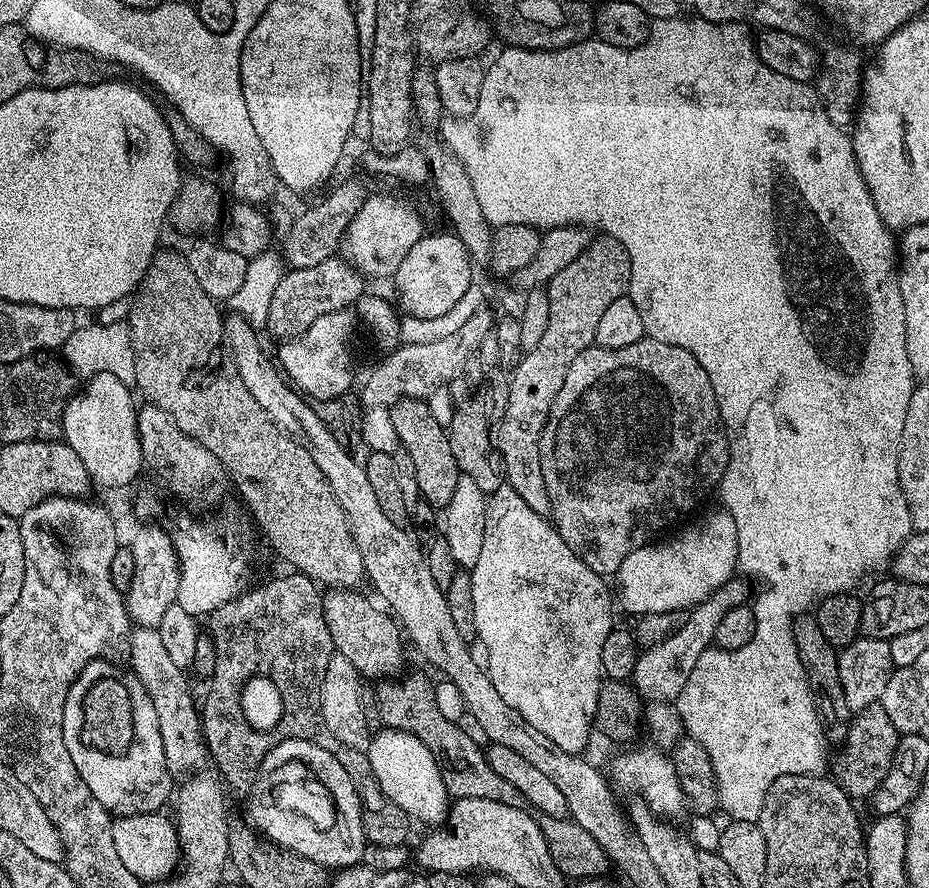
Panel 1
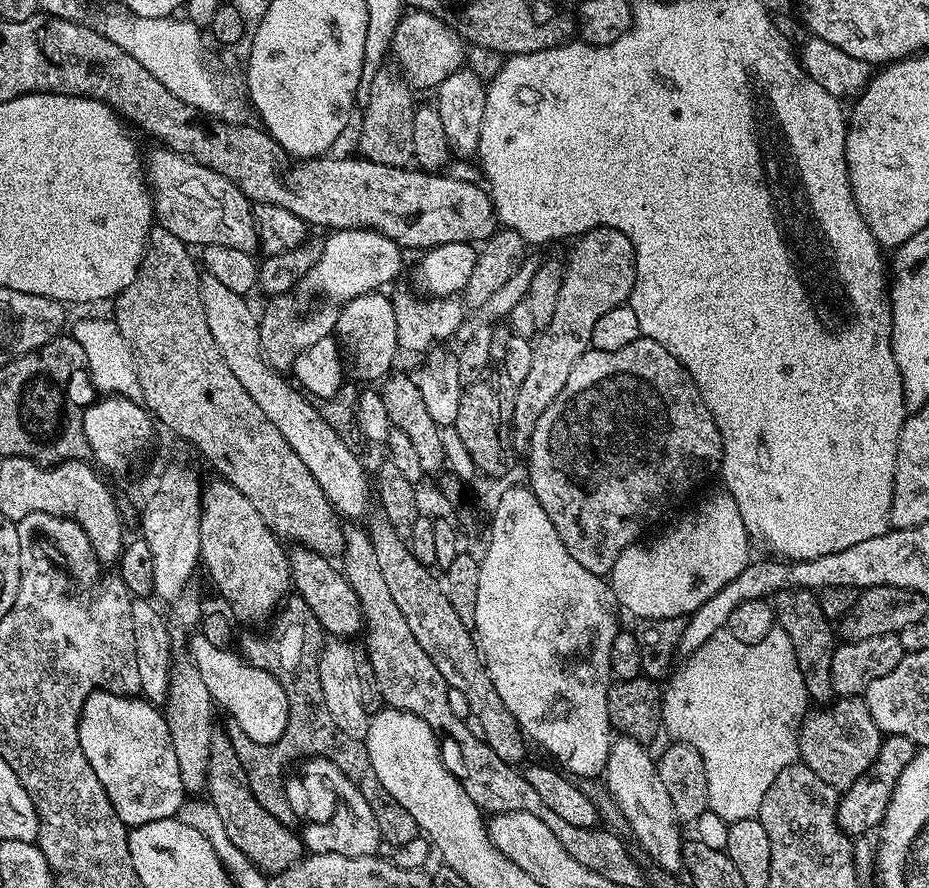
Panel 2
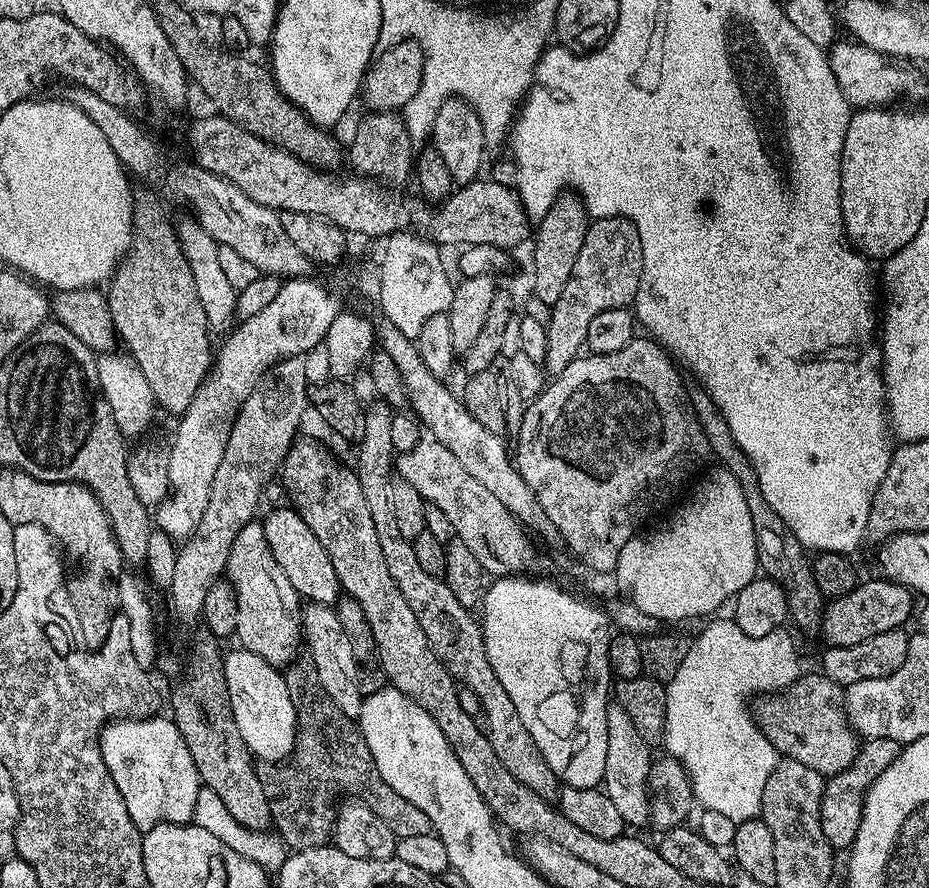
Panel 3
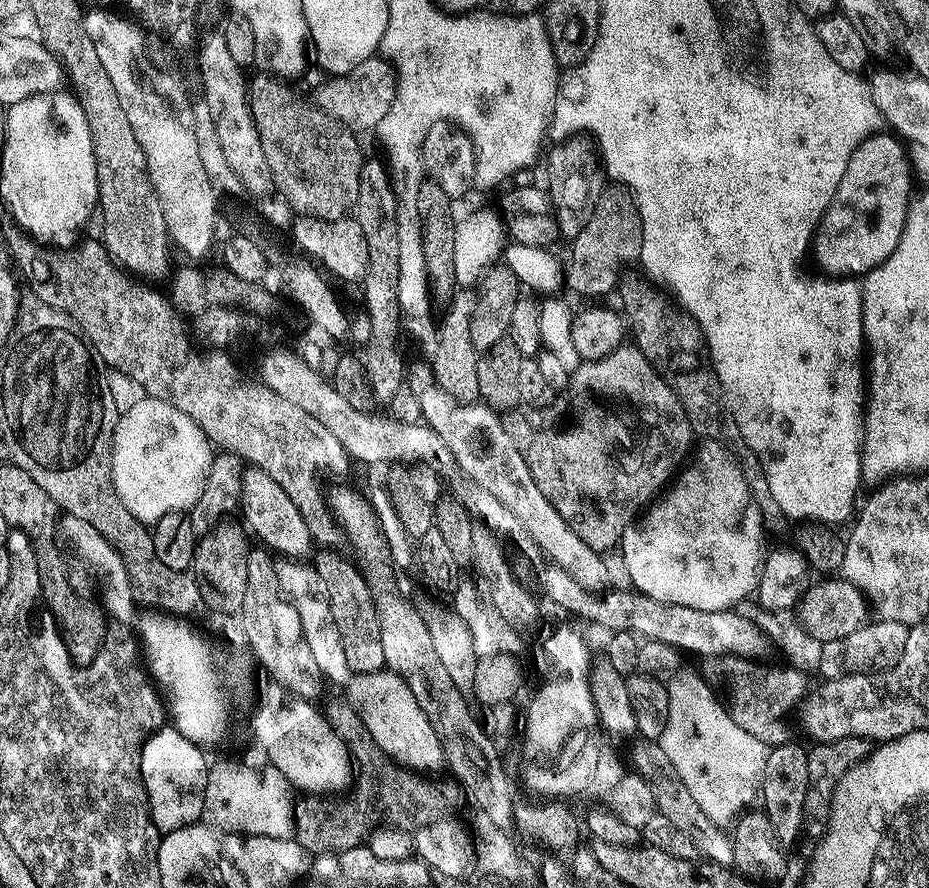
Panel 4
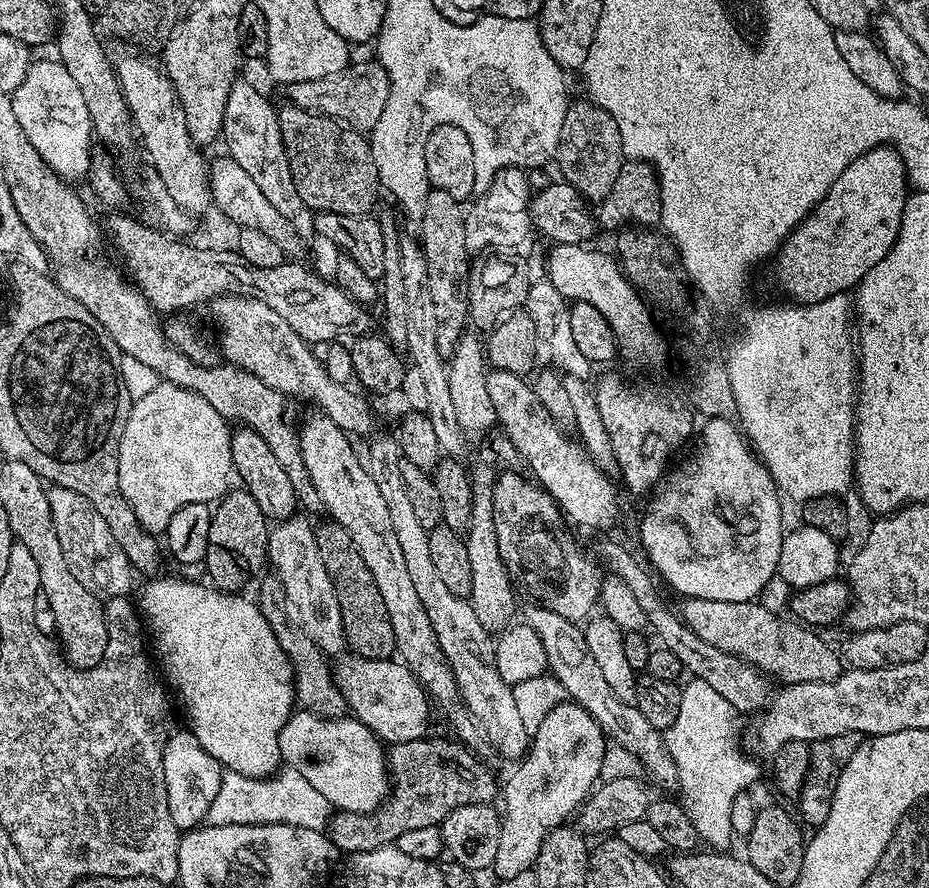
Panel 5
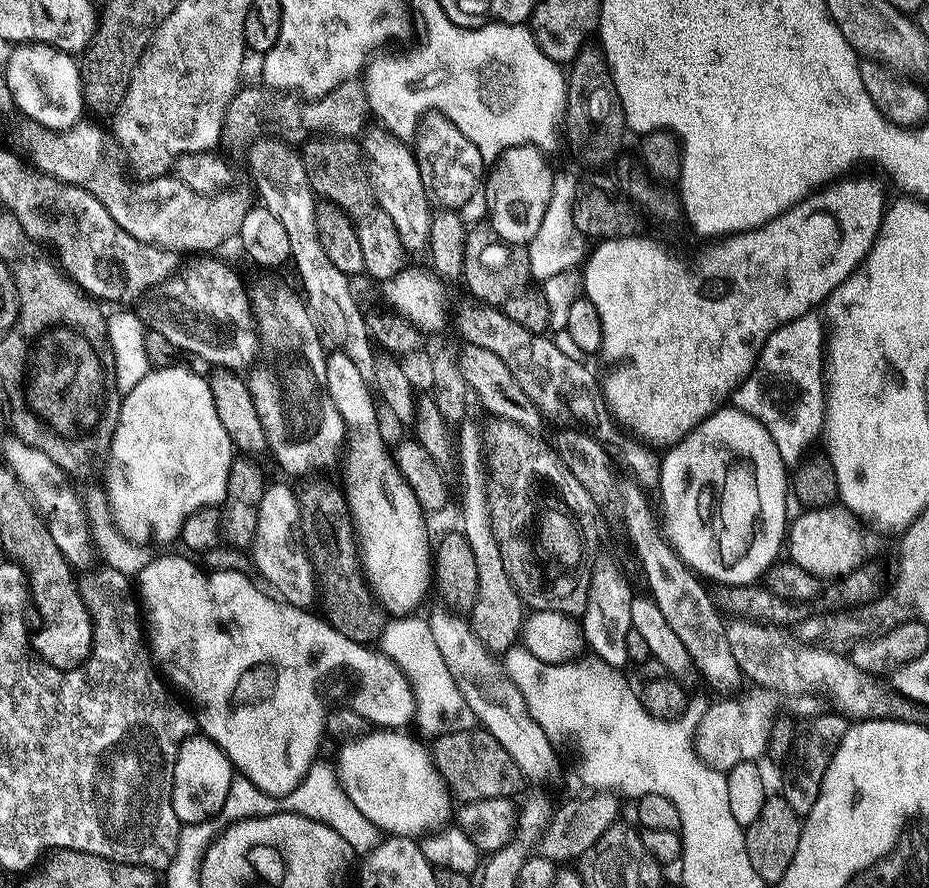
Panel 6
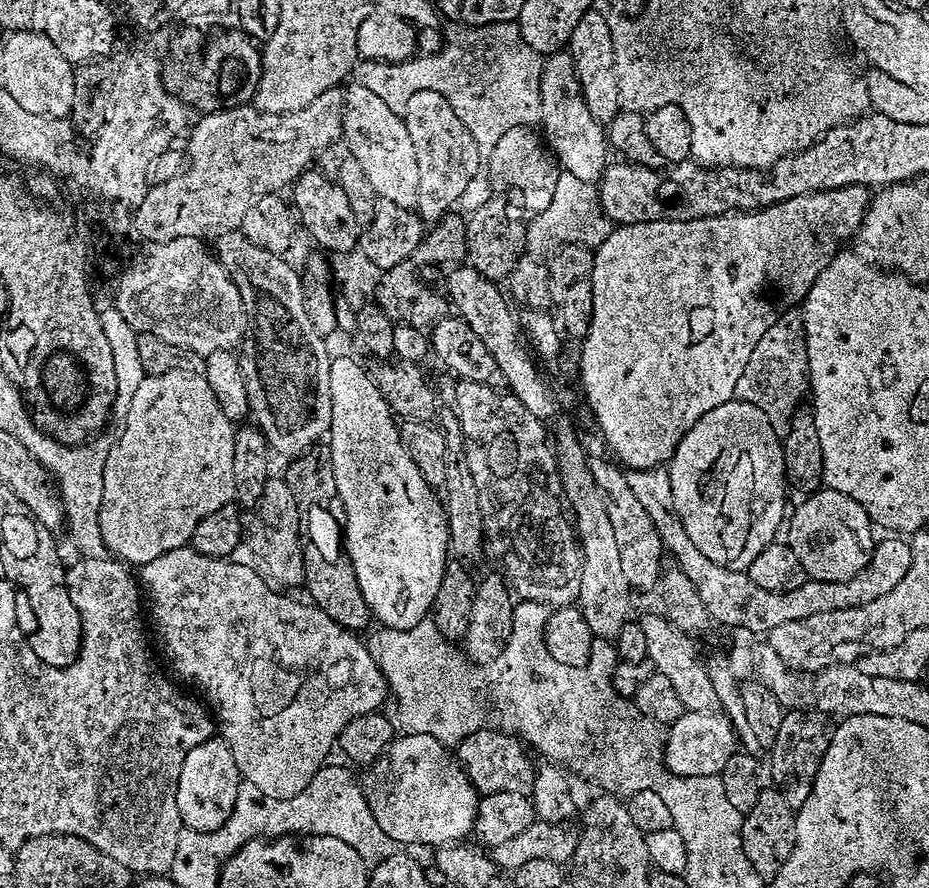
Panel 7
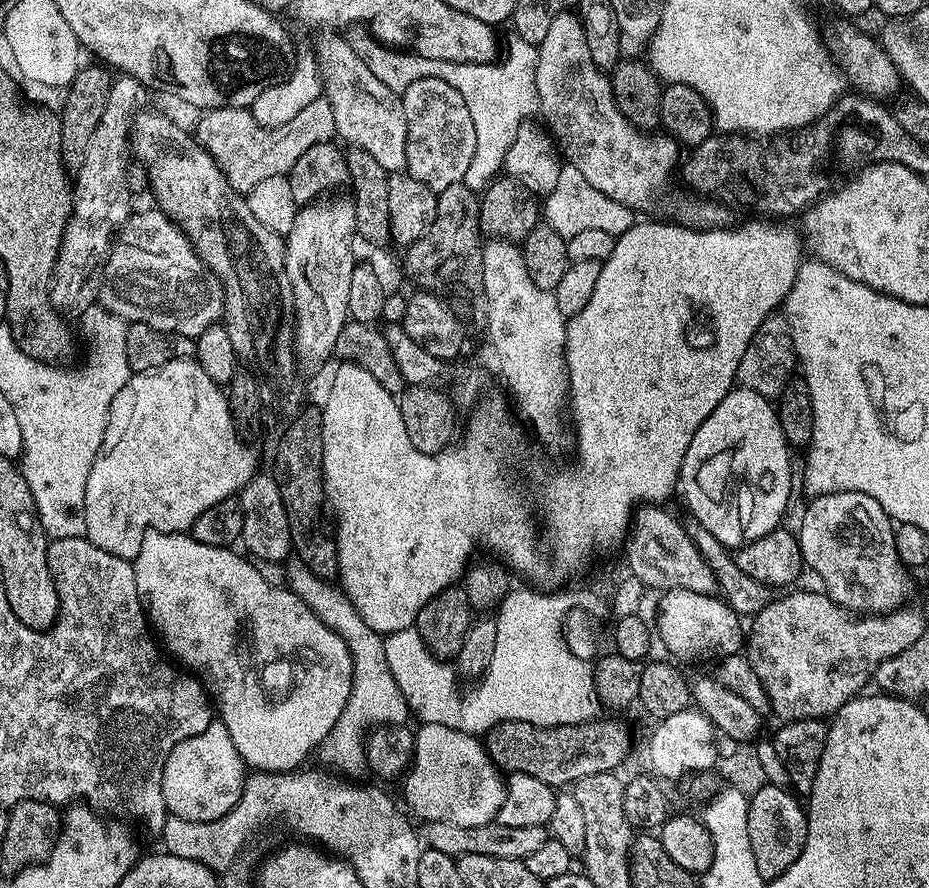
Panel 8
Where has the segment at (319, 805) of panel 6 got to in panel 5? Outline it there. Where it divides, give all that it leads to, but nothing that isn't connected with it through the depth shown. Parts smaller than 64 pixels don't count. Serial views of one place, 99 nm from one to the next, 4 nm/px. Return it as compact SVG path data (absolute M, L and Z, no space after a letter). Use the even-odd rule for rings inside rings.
M288 770L285 773L284 784L275 784L275 779L272 778L255 780L237 772L225 771L220 778L218 794L214 802L210 802L207 827L234 826L235 824L303 825L304 811L312 804L313 790L297 772Z

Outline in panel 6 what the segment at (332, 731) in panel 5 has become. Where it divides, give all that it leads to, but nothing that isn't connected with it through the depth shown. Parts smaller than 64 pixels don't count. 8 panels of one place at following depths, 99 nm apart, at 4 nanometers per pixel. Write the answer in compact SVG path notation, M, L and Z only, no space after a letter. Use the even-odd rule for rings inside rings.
M372 730L369 736L360 734L349 739L348 744L340 752L340 768L338 779L344 787L344 792L374 826L380 828L381 833L388 836L423 837L433 830L439 829L448 816L448 802L450 793L447 784L436 769L432 760L432 753L425 749L412 736L407 736L404 730Z

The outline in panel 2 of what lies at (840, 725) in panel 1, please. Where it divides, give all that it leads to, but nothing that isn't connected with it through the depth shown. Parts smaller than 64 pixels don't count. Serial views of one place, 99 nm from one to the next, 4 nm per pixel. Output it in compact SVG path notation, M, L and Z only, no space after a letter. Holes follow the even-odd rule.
M810 588L782 589L774 596L774 620L782 630L786 630L786 634L790 634L794 658L798 658L798 670L802 670L802 682L806 682L809 701L820 706L833 703L837 694L830 666L834 662L838 636L833 621L822 612L817 593Z

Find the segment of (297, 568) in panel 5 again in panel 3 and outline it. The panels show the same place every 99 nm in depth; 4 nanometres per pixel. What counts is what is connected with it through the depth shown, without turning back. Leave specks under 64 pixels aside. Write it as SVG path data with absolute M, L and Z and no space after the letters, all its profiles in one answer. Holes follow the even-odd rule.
M305 603L302 608L302 640L306 650L308 646L308 652L312 655L310 664L318 674L318 682L322 684L331 701L345 716L359 717L364 701L358 686L360 665L356 663L354 646L346 630L342 630L342 622L338 622L335 607L327 604Z

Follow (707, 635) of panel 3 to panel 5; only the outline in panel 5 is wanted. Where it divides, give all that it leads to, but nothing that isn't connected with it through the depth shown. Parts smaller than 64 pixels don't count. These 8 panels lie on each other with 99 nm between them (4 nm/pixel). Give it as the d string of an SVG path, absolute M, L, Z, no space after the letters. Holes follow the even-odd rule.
M689 679L688 685L683 685L680 694L680 709L678 710L678 718L674 722L674 726L667 733L666 743L673 753L692 752L696 748L696 744L700 744L700 756L696 756L693 760L680 760L678 764L678 784L692 784L692 788L696 788L696 792L704 792L704 796L698 797L697 800L691 801L690 812L692 816L697 816L699 812L704 812L704 808L708 808L708 812L720 812L720 816L724 816L724 820L730 820L730 810L734 800L745 790L751 789L750 786L756 780L756 764L748 756L740 753L740 748L736 745L736 728L732 725L732 716L734 717L734 709L732 705L726 702L726 698L722 698L721 694L712 689L699 679Z

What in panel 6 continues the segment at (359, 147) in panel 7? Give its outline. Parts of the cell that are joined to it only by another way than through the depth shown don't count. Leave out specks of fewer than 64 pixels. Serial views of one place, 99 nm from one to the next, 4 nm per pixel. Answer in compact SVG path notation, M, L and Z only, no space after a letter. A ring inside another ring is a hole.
M382 128L377 129L372 134L367 133L365 135L366 140L363 139L362 142L362 150L367 156L366 167L371 182L373 199L377 207L380 207L384 213L388 214L390 220L394 222L405 253L424 252L429 247L429 232L431 232L433 213L431 201L425 194L425 187L422 186L421 172L418 170L415 153L407 143L397 140L392 133Z

